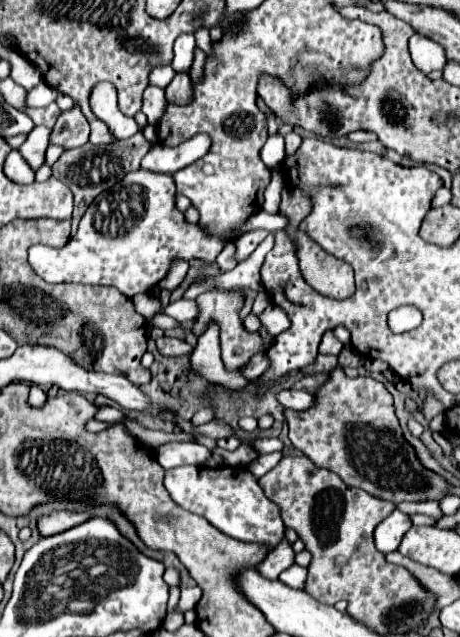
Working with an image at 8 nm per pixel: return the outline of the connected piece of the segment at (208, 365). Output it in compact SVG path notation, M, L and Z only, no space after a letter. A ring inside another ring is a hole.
M212 325L206 335L201 335L198 345L190 355L190 369L194 375L204 377L208 381L216 381L226 385L228 389L242 391L248 385L248 379L238 373L228 373L221 359L219 327Z

